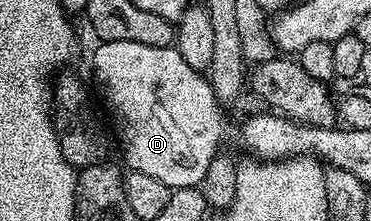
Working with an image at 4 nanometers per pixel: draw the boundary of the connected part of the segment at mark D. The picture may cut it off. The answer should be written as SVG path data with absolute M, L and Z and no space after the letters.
M118 40L117 42L100 42L97 47L92 54L92 70L96 73L96 82L100 85L100 90L104 93L104 98L108 101L108 106L112 109L117 124L120 125L120 142L124 145L124 158L128 161L129 166L127 169L138 174L154 176L154 180L162 180L162 184L171 186L173 190L187 186L199 187L206 176L206 170L221 153L220 141L224 138L225 111L216 101L214 88L208 83L207 77L201 71L190 68L190 64L186 64L186 60L182 60L175 45L166 48L150 48L150 44L134 44L130 40Z

